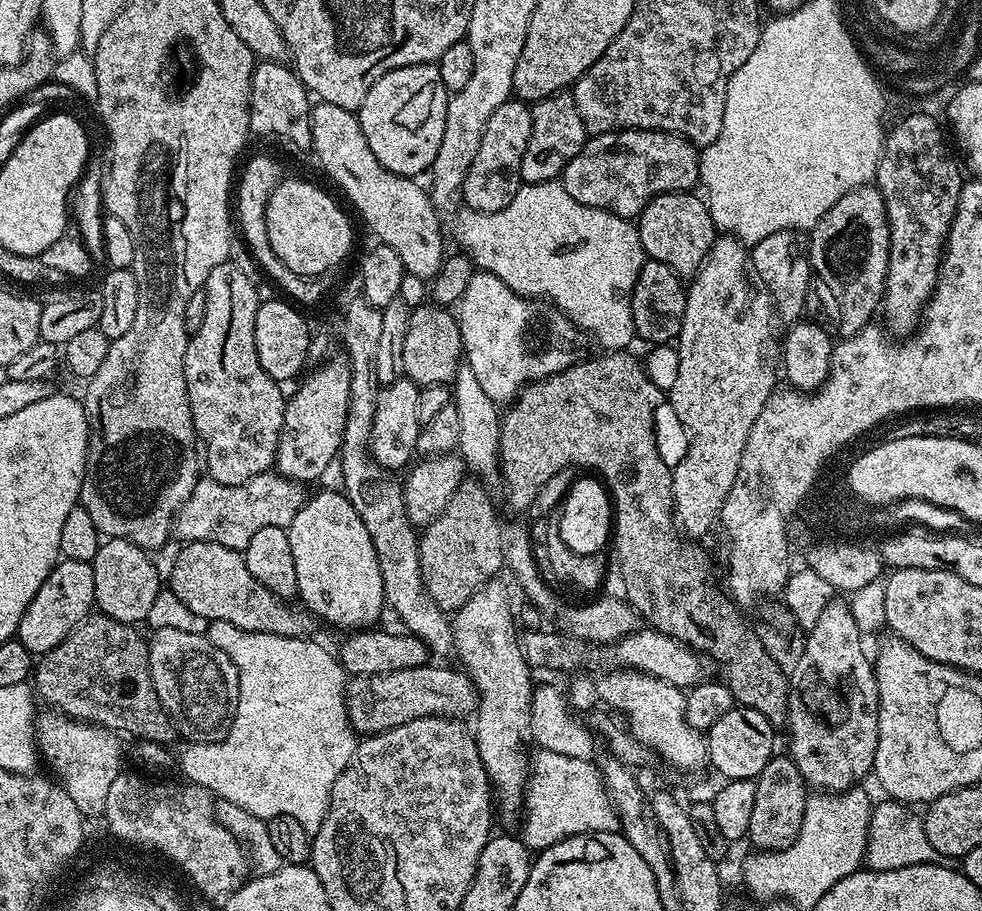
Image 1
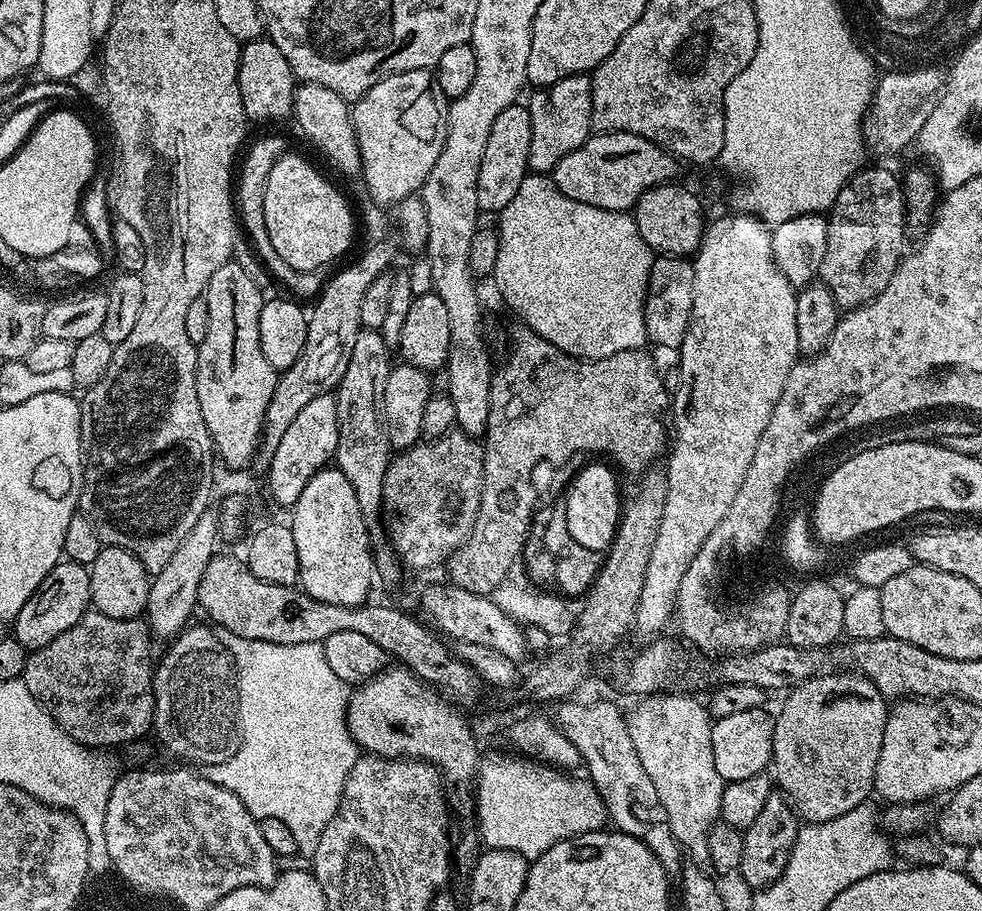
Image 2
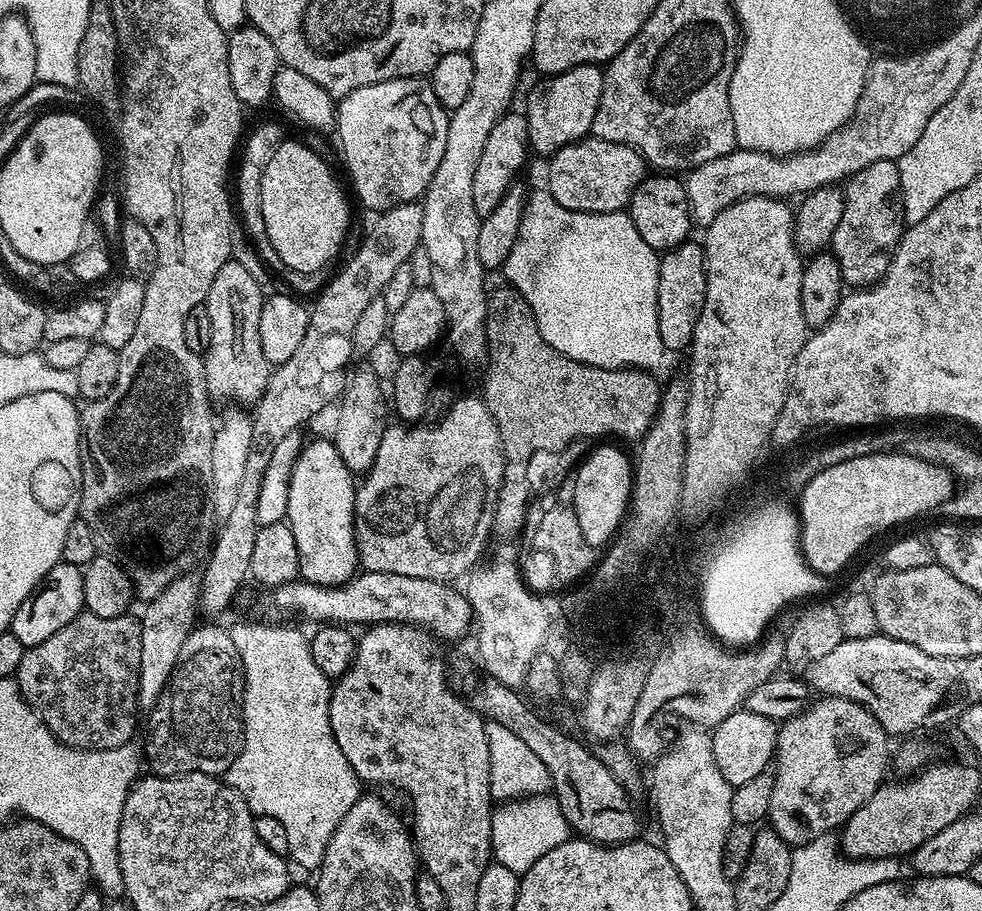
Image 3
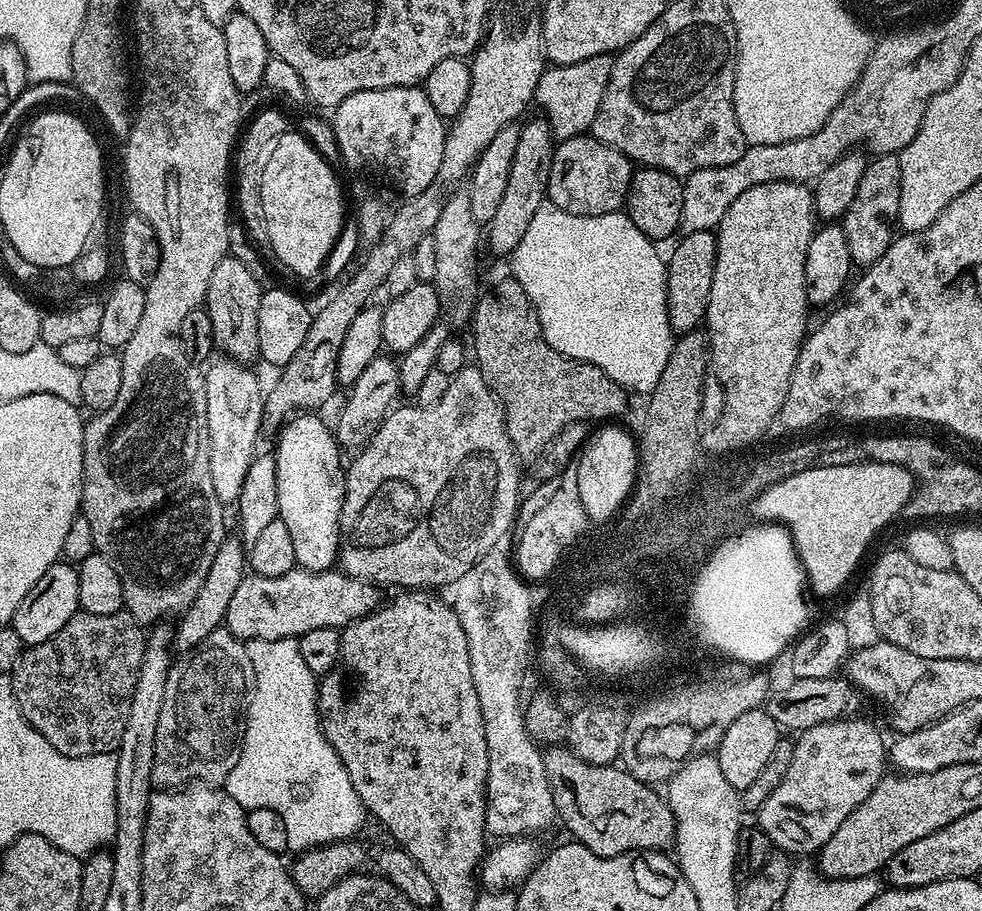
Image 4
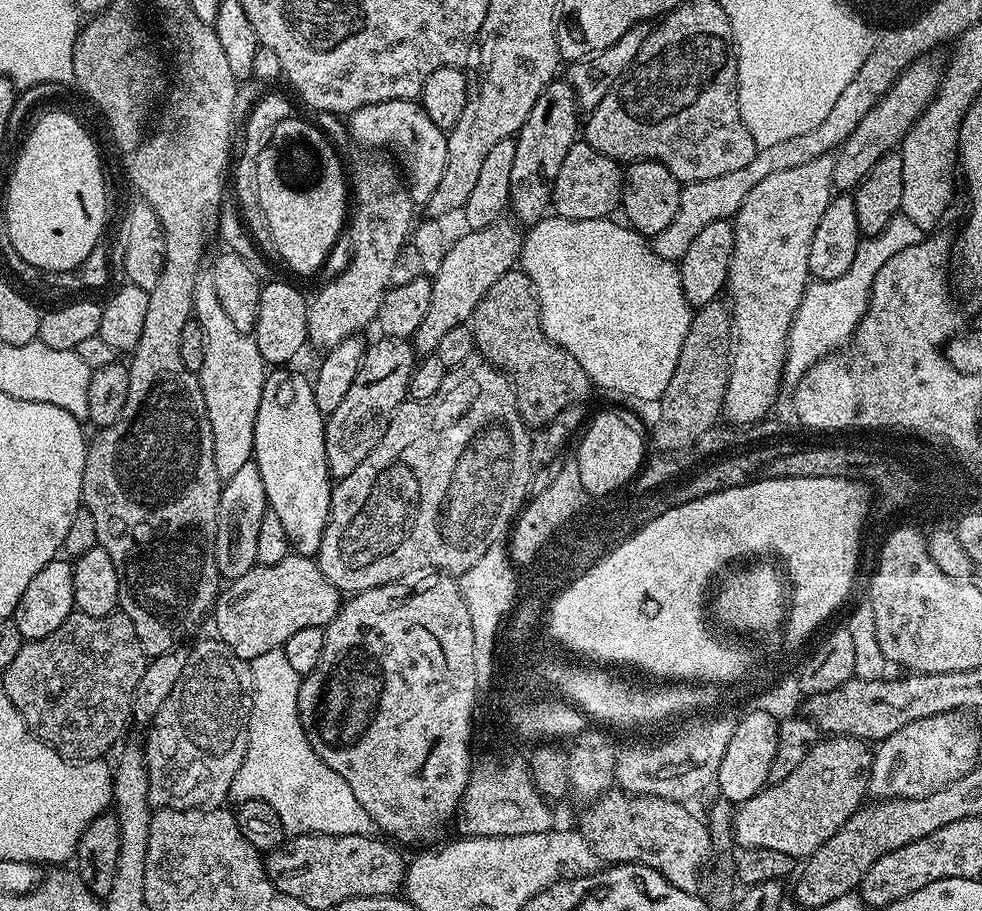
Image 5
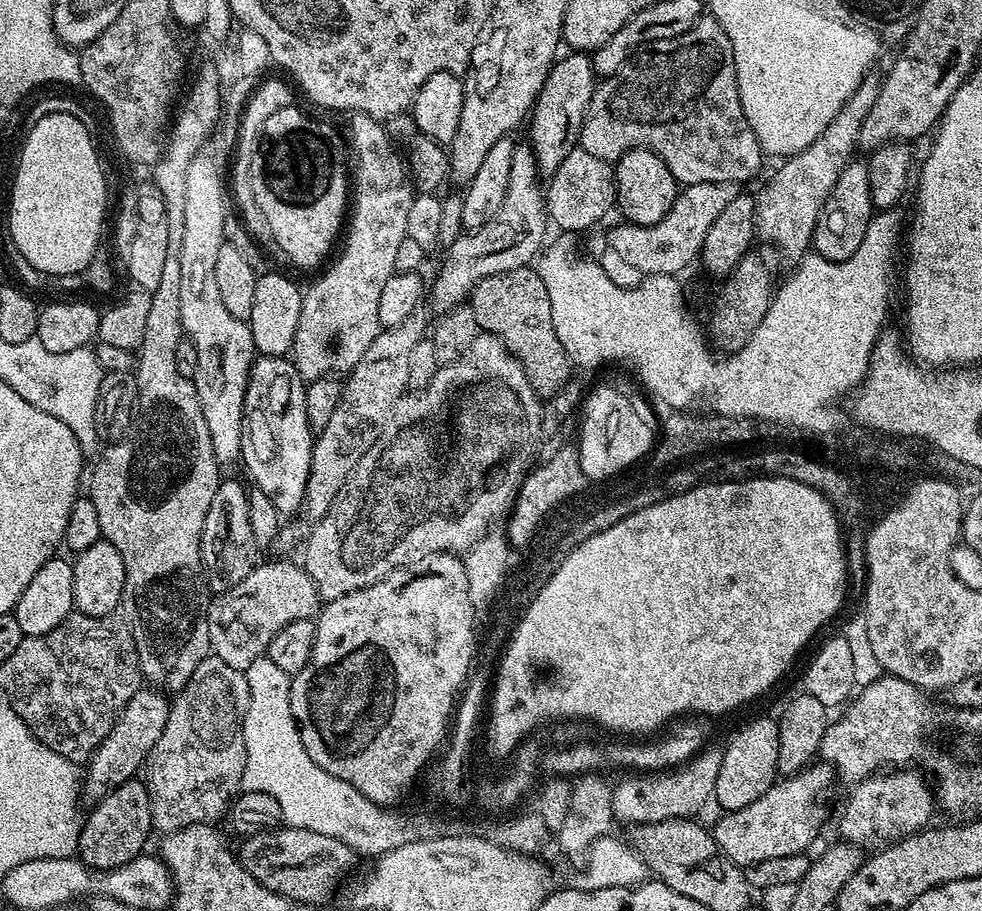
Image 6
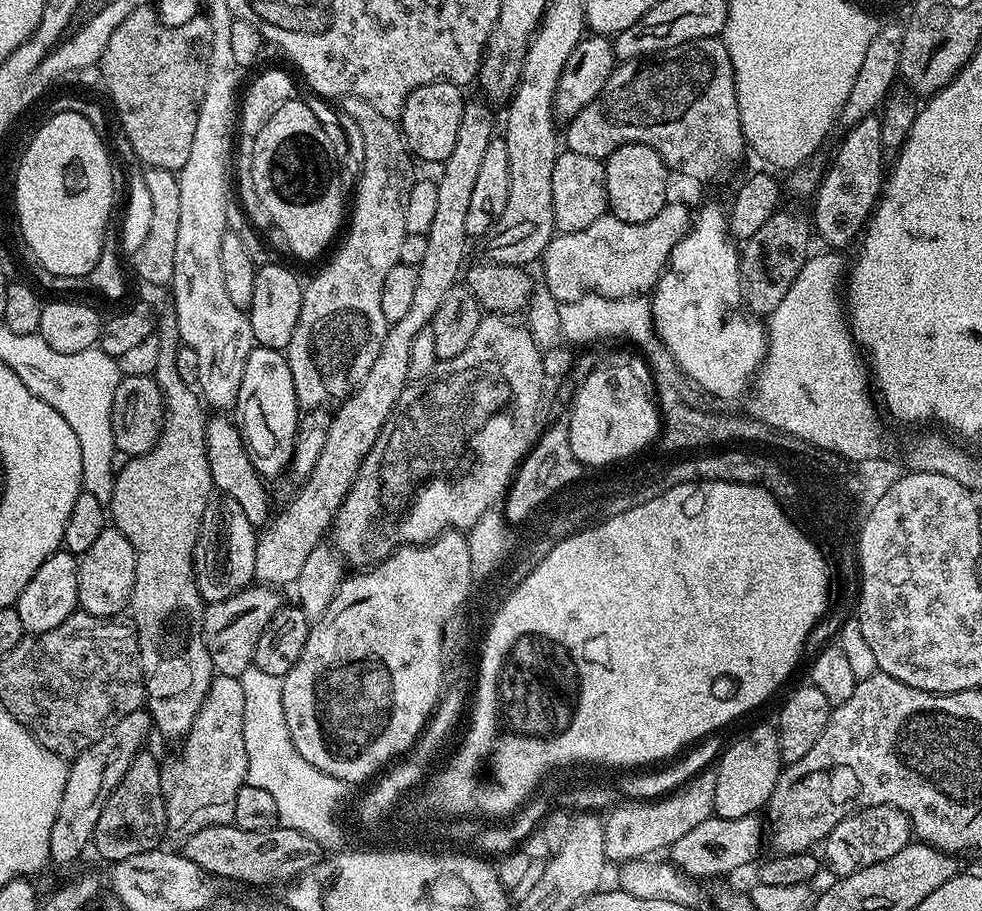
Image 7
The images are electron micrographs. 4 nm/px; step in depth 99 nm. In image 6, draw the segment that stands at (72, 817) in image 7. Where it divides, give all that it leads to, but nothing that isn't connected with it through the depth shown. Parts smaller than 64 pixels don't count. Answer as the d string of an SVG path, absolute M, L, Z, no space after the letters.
M148 686L141 688L130 698L130 702L124 707L124 711L116 725L110 730L108 737L101 742L99 748L92 753L90 763L87 765L86 788L96 795L103 797L109 791L110 786L124 783L125 780L135 777L136 772L145 767L150 750L158 738L162 738L162 730L166 730L166 718L170 714L170 700L166 695L155 692Z

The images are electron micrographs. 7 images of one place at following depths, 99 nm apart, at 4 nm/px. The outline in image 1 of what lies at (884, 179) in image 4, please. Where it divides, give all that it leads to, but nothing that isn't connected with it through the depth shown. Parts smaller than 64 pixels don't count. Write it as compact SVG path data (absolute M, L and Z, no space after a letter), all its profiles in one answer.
M875 183L863 184L850 194L842 194L830 210L813 228L806 240L808 250L808 265L812 268L814 277L814 296L820 299L824 312L828 315L827 323L834 329L837 337L843 338L858 334L868 324L873 323L875 314L881 307L888 273L888 259L890 258L890 230L886 218L886 202L882 202L882 194Z

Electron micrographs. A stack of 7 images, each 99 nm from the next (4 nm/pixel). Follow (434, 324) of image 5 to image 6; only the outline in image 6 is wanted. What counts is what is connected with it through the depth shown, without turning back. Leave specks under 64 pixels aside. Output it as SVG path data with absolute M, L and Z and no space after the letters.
M517 143L510 154L510 182L506 182L506 198L502 198L498 214L494 214L486 226L465 231L465 236L458 237L449 246L436 272L436 281L430 284L433 313L443 314L461 307L471 297L472 287L482 282L482 278L529 267L545 247L544 235L550 229L546 200L539 184L532 145L523 143Z

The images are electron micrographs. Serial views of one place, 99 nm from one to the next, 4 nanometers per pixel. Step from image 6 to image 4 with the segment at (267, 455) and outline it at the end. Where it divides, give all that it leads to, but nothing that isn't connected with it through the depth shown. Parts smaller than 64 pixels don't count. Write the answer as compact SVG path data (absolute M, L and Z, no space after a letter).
M297 414L281 427L278 433L280 441L276 444L276 485L280 514L278 519L286 522L290 529L290 539L294 541L294 558L305 572L326 572L335 569L340 555L340 515L344 502L345 469L340 468L342 449L336 443L331 427L328 428L316 414Z

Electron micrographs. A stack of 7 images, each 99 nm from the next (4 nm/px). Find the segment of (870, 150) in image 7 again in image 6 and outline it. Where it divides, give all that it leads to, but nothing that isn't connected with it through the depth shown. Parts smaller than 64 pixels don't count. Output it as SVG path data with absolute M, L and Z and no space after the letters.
M853 158L844 167L842 174L838 174L838 182L834 182L822 206L822 214L818 214L811 247L830 262L842 262L850 258L850 254L854 254L854 250L862 246L862 237L865 236L866 226L872 221L873 215L868 165L863 159Z

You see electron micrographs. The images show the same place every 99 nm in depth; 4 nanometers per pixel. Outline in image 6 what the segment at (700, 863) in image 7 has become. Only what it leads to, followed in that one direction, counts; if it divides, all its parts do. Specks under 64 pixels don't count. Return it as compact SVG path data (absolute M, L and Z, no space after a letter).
M813 762L794 776L777 779L770 790L766 790L762 798L750 802L750 806L724 812L721 820L710 828L720 852L730 858L730 862L741 866L762 862L762 858L782 858L782 854L807 853L824 820L819 800L831 786L832 780L834 781L832 765Z

